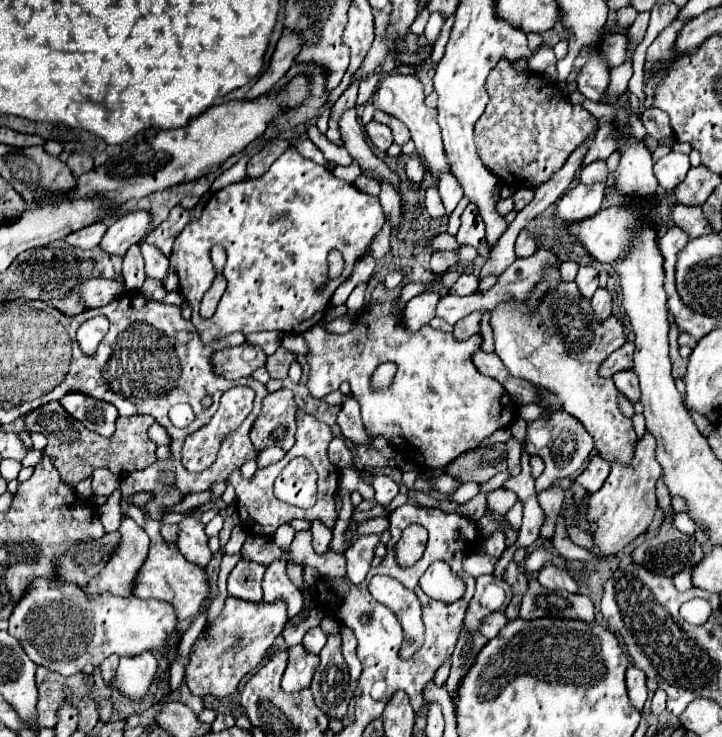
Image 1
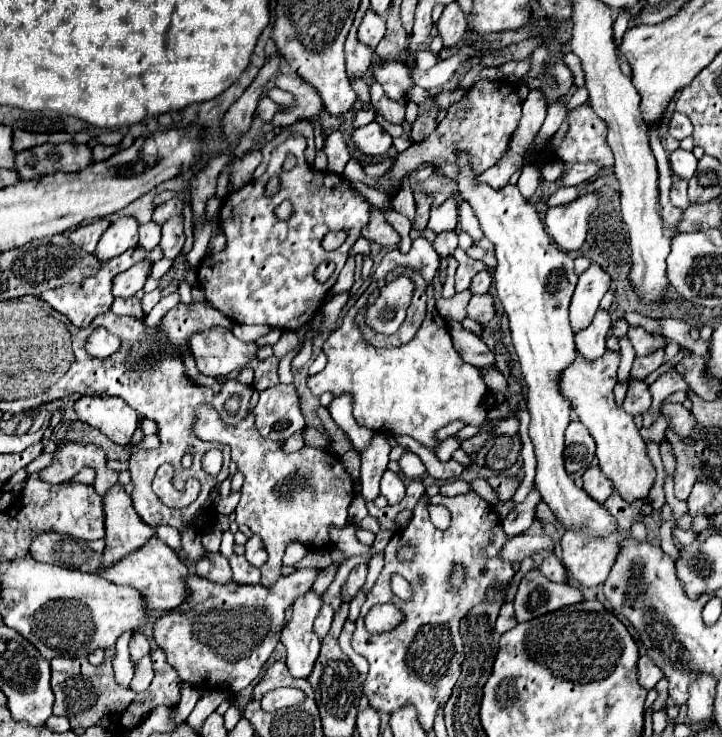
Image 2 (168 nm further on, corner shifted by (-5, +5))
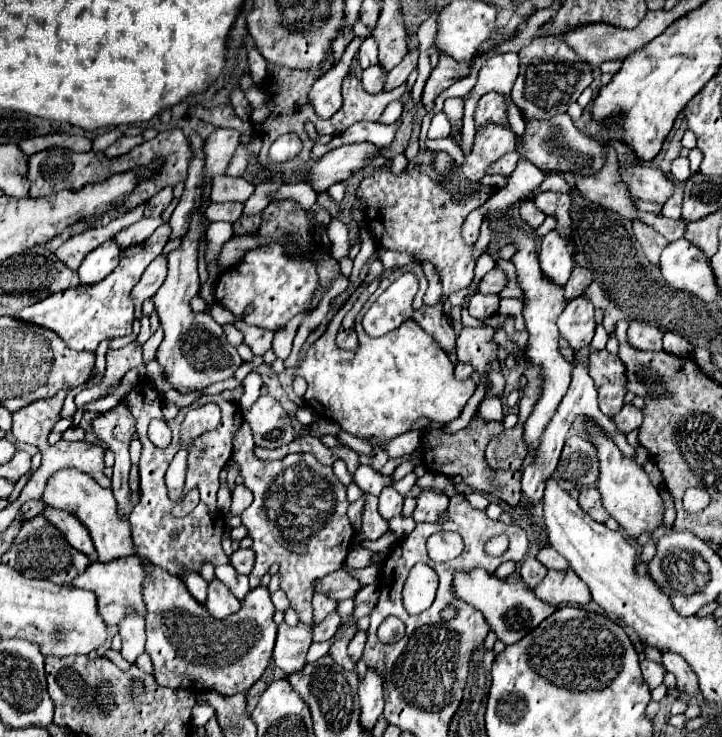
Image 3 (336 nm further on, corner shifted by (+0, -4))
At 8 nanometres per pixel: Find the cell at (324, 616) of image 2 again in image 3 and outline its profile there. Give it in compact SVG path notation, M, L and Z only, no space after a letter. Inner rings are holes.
M314 592L314 622L322 622L326 614L336 610L336 602L328 598L324 592Z

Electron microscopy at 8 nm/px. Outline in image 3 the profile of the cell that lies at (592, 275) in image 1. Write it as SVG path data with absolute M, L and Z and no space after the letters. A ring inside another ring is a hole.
M584 296L568 302L564 312L558 316L558 330L574 350L586 350L596 332L594 306Z

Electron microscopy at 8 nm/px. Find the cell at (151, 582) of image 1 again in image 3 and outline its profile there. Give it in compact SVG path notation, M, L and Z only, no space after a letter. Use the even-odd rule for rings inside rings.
M132 554L110 562L100 562L100 560L90 562L90 568L86 568L82 576L76 576L74 582L70 582L70 586L94 592L98 600L98 612L102 612L102 620L106 620L108 626L116 626L124 618L128 608L134 608L138 614L146 616L146 606L142 600L144 576L146 576L146 570L142 568L142 560L136 554Z

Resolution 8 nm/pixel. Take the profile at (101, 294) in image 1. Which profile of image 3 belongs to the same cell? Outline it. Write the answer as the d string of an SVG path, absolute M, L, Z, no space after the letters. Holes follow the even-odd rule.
M168 254L158 256L142 274L140 282L134 286L132 290L132 300L134 300L134 308L136 308L136 318L142 318L142 302L150 300L158 288L162 286L162 282L166 280L166 270L168 270L168 262L166 262Z

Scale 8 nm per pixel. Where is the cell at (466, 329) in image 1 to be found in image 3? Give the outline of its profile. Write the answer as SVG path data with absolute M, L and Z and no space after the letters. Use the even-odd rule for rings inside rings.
M474 294L472 300L468 302L468 312L474 318L488 318L492 314L498 312L498 304L500 304L500 296L498 294Z

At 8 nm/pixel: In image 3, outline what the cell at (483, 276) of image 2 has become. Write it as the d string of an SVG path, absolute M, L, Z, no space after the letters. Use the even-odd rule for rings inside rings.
M494 268L494 270L490 270L490 272L482 278L482 282L480 282L480 292L486 292L486 294L498 294L498 292L504 290L506 284L508 284L506 272Z

